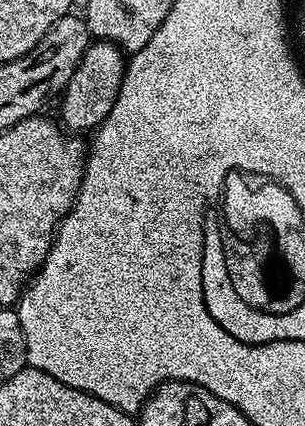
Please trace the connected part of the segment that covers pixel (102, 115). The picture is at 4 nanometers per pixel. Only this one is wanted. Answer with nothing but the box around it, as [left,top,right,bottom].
[60,40,127,135]

